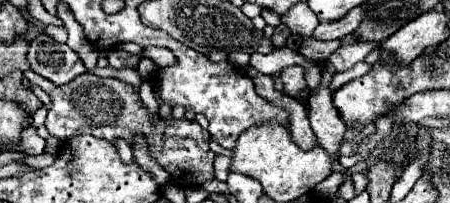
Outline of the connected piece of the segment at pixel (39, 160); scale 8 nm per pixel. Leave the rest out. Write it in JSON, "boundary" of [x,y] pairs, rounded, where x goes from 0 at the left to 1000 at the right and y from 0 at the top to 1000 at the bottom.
{"boundary":[[[96,749],[87,764],[64,764],[49,783],[44,783],[40,798],[56,803],[67,823],[91,833],[107,823],[109,813],[116,813],[122,798],[124,773]]]}

